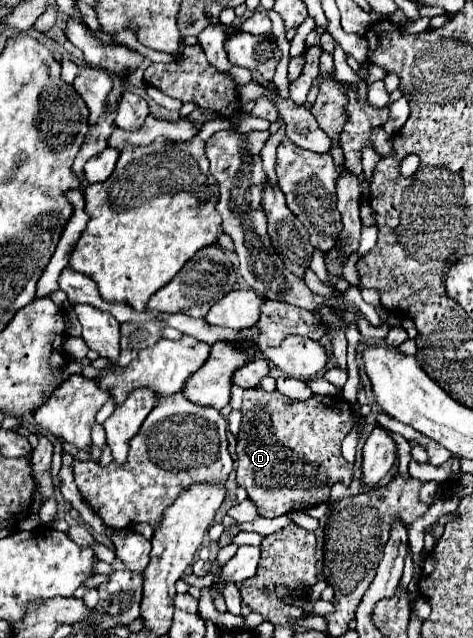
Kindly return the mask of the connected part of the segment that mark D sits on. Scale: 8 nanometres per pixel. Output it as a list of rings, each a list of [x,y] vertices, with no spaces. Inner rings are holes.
[[[260,386],[256,388],[250,388],[250,390],[244,390],[244,400],[242,400],[242,430],[240,430],[240,438],[238,438],[238,444],[236,444],[236,454],[238,454],[238,468],[236,468],[236,482],[238,486],[246,488],[248,492],[248,498],[256,504],[258,508],[258,514],[262,518],[276,518],[276,516],[282,516],[282,514],[288,514],[288,512],[294,512],[294,510],[308,510],[316,504],[322,504],[328,500],[330,496],[330,488],[336,484],[336,482],[344,482],[346,486],[352,482],[352,464],[348,464],[342,454],[340,454],[340,444],[342,440],[346,438],[346,434],[354,428],[354,426],[360,426],[360,430],[364,428],[364,420],[358,422],[358,418],[354,416],[350,404],[346,400],[342,400],[340,396],[312,396],[310,400],[306,402],[300,402],[300,400],[292,400],[284,394],[280,394],[278,390],[274,392],[264,392]]]

